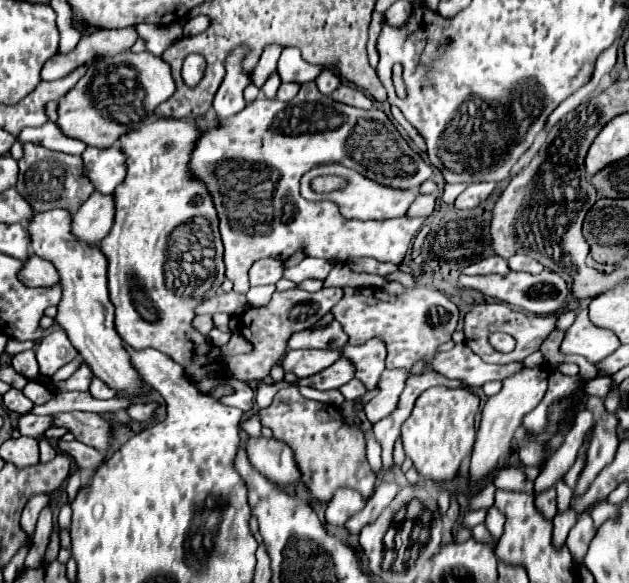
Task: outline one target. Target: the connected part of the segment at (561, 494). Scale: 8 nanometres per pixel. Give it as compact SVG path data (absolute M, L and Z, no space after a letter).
M559 480L559 482L555 484L555 490L557 490L557 510L559 510L559 512L569 510L573 490L571 490L569 486L565 486L565 482L563 482L563 480Z

